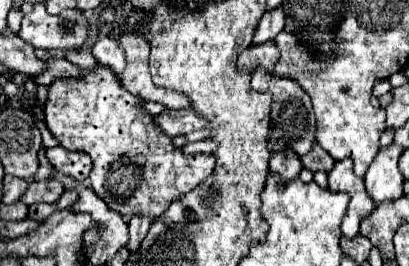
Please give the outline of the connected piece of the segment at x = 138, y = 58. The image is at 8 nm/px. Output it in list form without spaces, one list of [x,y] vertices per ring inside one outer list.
[[[125,34],[119,38],[125,54],[127,66],[121,72],[121,84],[145,101],[159,102],[171,110],[187,109],[191,100],[171,89],[153,84],[147,60],[149,60],[149,42],[137,34]]]

